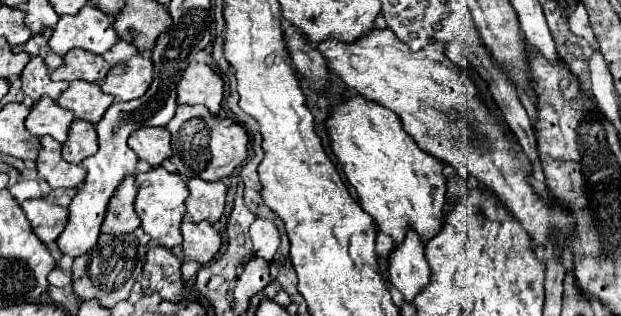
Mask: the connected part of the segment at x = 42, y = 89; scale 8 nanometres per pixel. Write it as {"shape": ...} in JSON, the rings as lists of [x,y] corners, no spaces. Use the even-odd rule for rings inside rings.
{"shape":[[[40,56],[32,58],[22,70],[22,90],[34,102],[38,102],[42,96],[50,96],[52,100],[56,100],[66,88],[68,88],[68,82],[50,80],[50,70]]]}

